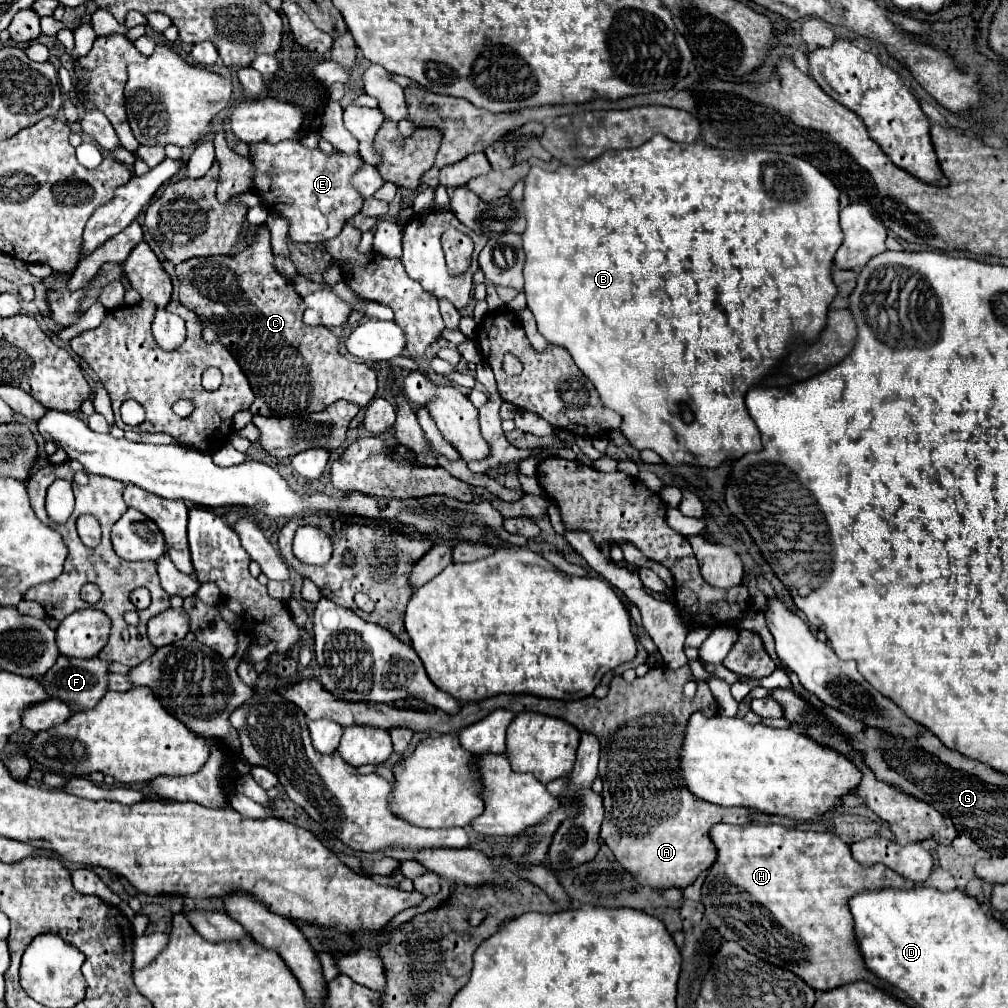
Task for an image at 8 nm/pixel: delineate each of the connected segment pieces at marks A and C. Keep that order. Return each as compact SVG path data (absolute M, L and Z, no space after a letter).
M655 666L649 668L649 672L643 678L635 678L633 682L625 682L621 676L613 676L609 694L605 698L587 696L573 702L561 702L561 700L545 700L539 696L495 696L473 704L463 704L457 714L447 714L443 710L435 712L415 712L415 710L397 710L387 704L383 706L363 706L363 704L351 704L351 702L339 702L337 698L331 698L327 690L319 686L317 680L303 680L291 688L281 690L281 694L297 704L311 720L315 718L327 718L333 722L339 722L343 728L347 726L371 726L371 728L411 728L413 732L427 732L427 734L457 734L463 728L471 726L473 722L479 722L493 710L509 710L513 714L519 712L543 712L547 716L555 716L561 720L571 722L577 730L595 734L601 740L601 760L599 760L599 774L603 778L603 804L605 804L605 818L601 826L601 840L613 850L617 862L639 882L653 888L685 888L695 882L695 878L707 870L715 858L717 850L713 842L709 840L709 828L717 822L727 824L747 824L751 822L751 812L747 808L723 808L709 802L699 802L697 798L691 798L683 786L683 778L679 778L679 762L677 762L677 750L679 740L683 736L683 726L687 724L687 718L693 712L709 712L709 716L717 714L717 700L713 698L707 682L699 682L695 698L683 696L683 684L689 682L691 670L689 666L681 666L677 670L671 670L667 666Z
M259 226L257 240L235 258L207 256L207 258L191 258L181 262L175 268L179 278L179 302L199 316L203 324L203 340L207 344L215 342L223 344L239 362L255 394L255 402L249 408L253 416L257 414L267 418L301 416L325 410L329 404L337 400L347 400L361 408L367 406L369 400L375 398L377 374L369 366L343 356L339 352L339 338L329 328L303 326L301 330L303 298L295 292L293 282L273 266L273 260L275 256L269 244L269 230L267 226Z

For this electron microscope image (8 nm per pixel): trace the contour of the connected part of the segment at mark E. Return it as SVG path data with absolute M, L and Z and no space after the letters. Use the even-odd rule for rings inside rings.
M287 140L279 144L259 142L251 148L251 162L255 164L253 190L261 198L263 206L271 208L289 220L289 238L301 244L321 244L335 238L343 220L361 210L363 198L351 186L351 174L359 168L357 156L345 156L339 152L323 154L317 150L307 150L297 140Z

